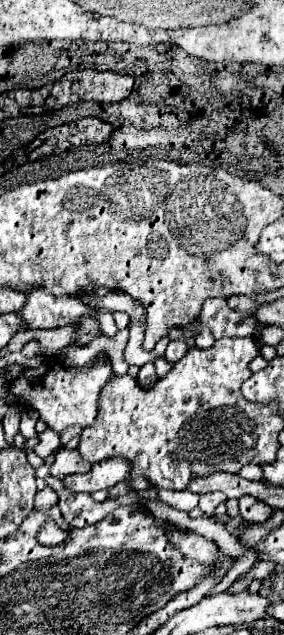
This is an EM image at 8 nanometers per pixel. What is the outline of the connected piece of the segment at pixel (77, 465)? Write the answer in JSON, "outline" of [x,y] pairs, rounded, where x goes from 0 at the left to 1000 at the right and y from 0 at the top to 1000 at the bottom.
{"outline":[[[215,706],[194,718],[194,728],[173,740],[173,750],[194,750],[208,756],[222,756],[243,746],[299,746],[320,740],[320,731],[285,724],[285,715],[271,709],[236,709]]]}

